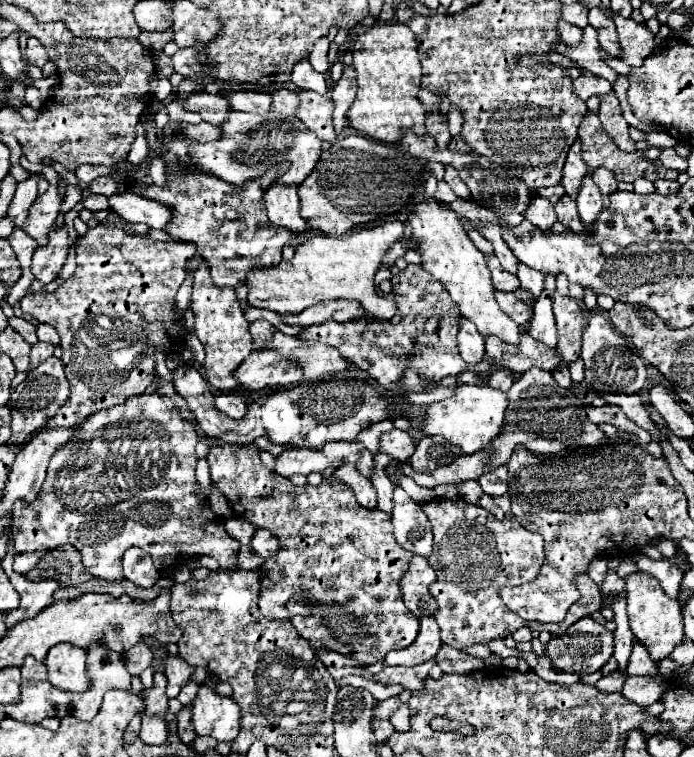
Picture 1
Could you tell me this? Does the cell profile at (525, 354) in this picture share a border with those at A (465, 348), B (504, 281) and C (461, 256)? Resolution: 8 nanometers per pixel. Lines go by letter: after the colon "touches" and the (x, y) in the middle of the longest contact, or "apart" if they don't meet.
A: touches (484, 355)
B: apart
C: touches (505, 342)

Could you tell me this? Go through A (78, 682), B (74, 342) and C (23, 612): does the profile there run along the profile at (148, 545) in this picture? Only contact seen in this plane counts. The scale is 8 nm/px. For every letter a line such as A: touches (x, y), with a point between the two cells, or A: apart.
A: apart
B: touches (110, 407)
C: touches (13, 559)

